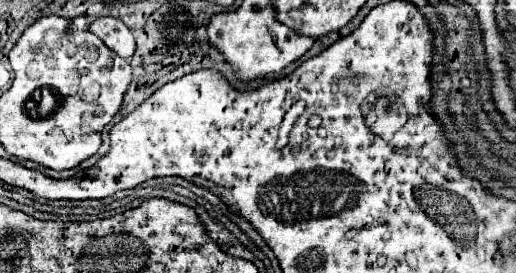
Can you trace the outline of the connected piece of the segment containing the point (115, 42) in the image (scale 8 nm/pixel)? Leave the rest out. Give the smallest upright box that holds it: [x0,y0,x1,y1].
[89,17,135,59]

